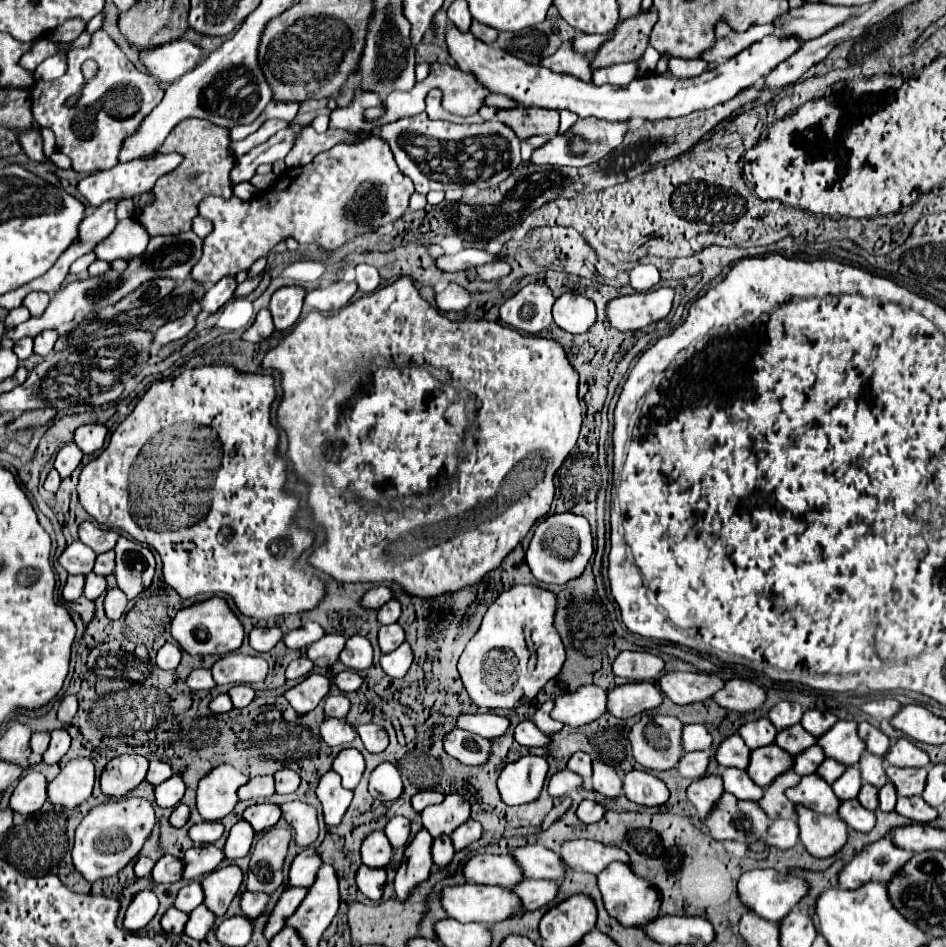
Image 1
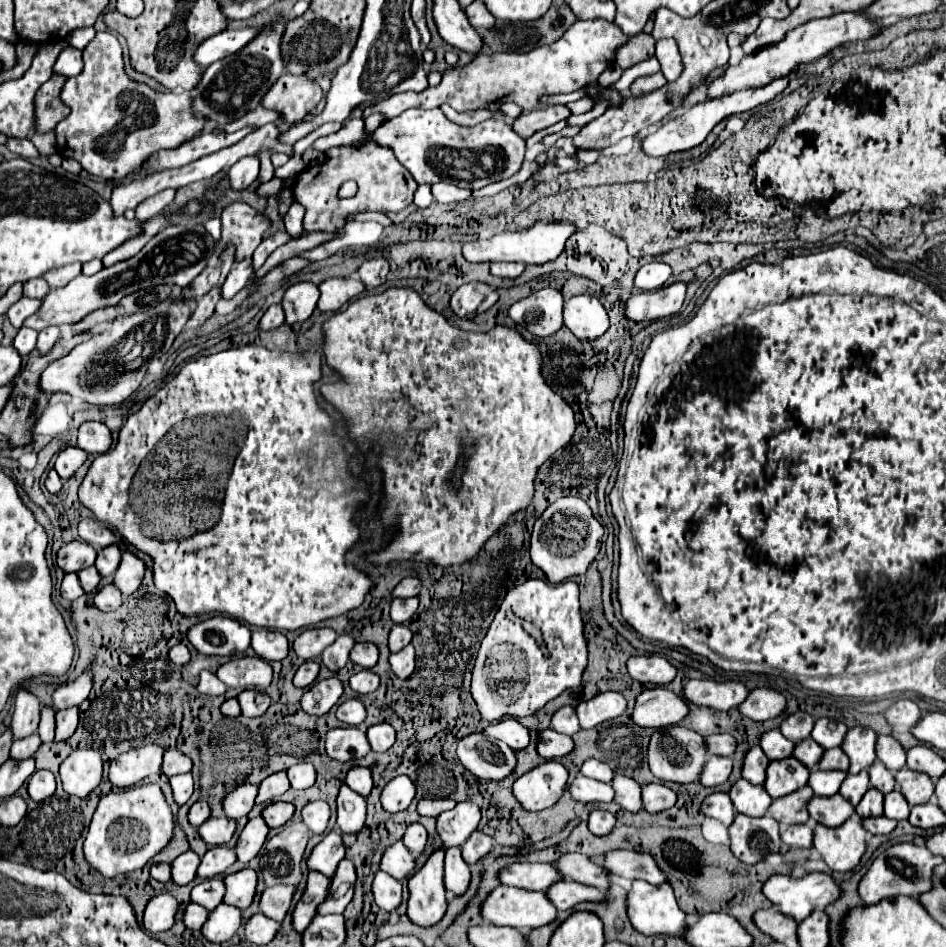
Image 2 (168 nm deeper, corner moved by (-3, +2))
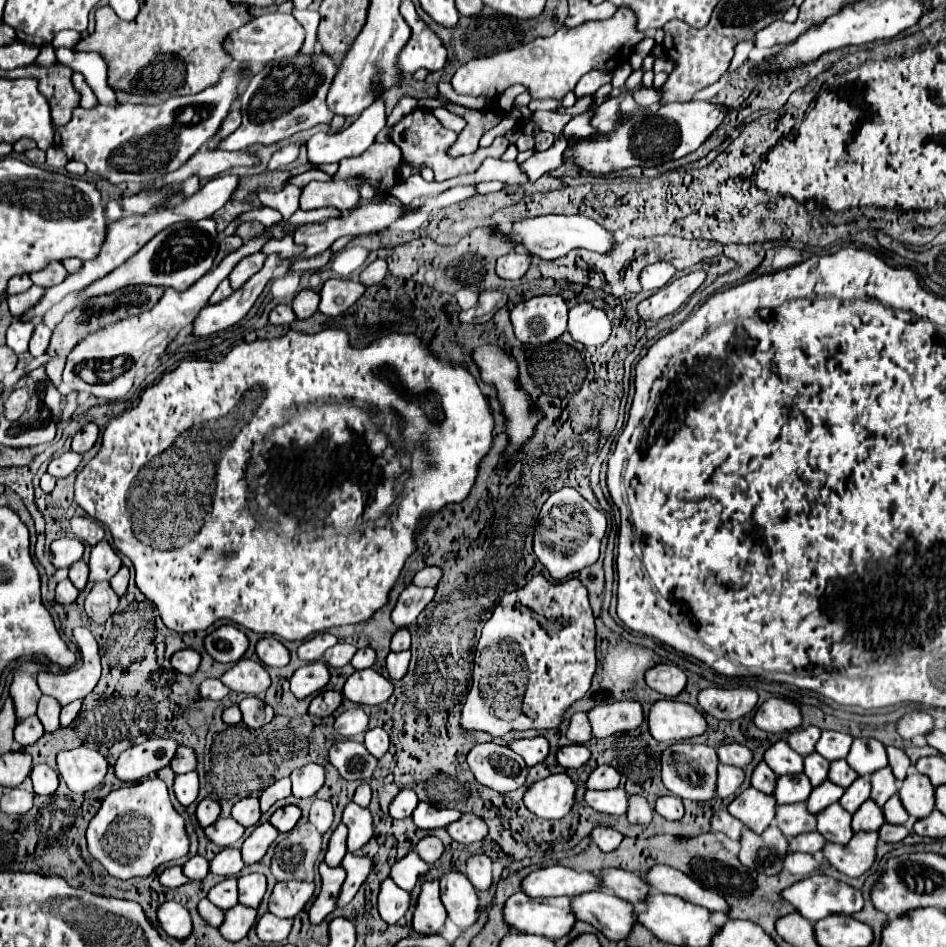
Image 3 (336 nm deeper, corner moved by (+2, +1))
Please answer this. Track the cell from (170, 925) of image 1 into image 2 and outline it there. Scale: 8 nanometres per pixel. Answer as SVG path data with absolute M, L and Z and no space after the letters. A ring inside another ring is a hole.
M190 902L190 904L186 906L186 912L184 912L184 924L186 924L188 928L192 928L192 930L200 930L202 924L206 922L208 914L210 914L210 912L208 912L206 908L202 908L200 904Z

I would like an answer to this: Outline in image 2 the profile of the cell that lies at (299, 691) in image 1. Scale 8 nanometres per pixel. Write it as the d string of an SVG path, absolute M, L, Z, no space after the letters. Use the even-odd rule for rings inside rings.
M328 678L316 682L312 688L308 688L302 696L302 710L314 716L326 714L342 696L342 682L338 678Z

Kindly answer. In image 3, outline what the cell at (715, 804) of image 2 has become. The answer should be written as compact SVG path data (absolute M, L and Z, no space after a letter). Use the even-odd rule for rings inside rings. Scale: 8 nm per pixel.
M719 809L717 813L713 813L713 817L711 817L711 827L717 829L717 831L721 831L721 833L725 833L727 837L731 837L731 839L735 839L735 841L739 839L741 829L743 829L741 821L737 821L727 809Z

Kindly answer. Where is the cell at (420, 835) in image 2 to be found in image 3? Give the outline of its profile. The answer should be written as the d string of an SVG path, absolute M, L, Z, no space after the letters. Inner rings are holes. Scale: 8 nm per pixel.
M427 835L427 837L423 837L423 839L417 841L415 851L417 851L417 855L419 855L423 861L433 863L435 859L441 857L441 853L443 853L443 843L441 843L437 837Z

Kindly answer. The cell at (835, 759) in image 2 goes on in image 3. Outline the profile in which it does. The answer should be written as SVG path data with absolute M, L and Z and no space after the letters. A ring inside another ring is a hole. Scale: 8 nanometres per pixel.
M839 759L839 761L831 761L829 765L829 779L835 783L835 785L841 785L841 787L847 787L855 781L855 777L859 777L849 765L845 759Z

